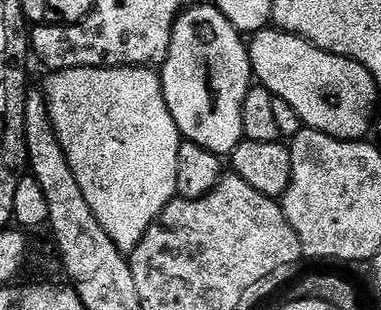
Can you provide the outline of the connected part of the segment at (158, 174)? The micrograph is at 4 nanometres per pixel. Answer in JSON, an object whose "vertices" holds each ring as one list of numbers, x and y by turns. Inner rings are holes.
{"vertices":[[80,67,54,71,48,78,49,80,43,84,45,102,49,105,49,116,59,137,59,145,71,165,71,173,75,173,75,181,79,181,79,189,83,189,83,197,87,197,87,205,91,205,91,213,95,213,99,225,105,230,105,236,118,251,128,253,140,241,143,233,147,233,147,229,157,220,159,213,163,213,163,209,177,195,175,165,179,165,179,149,183,140,181,130,175,125,175,117,171,117,171,109,167,109,160,74,153,67]]}

